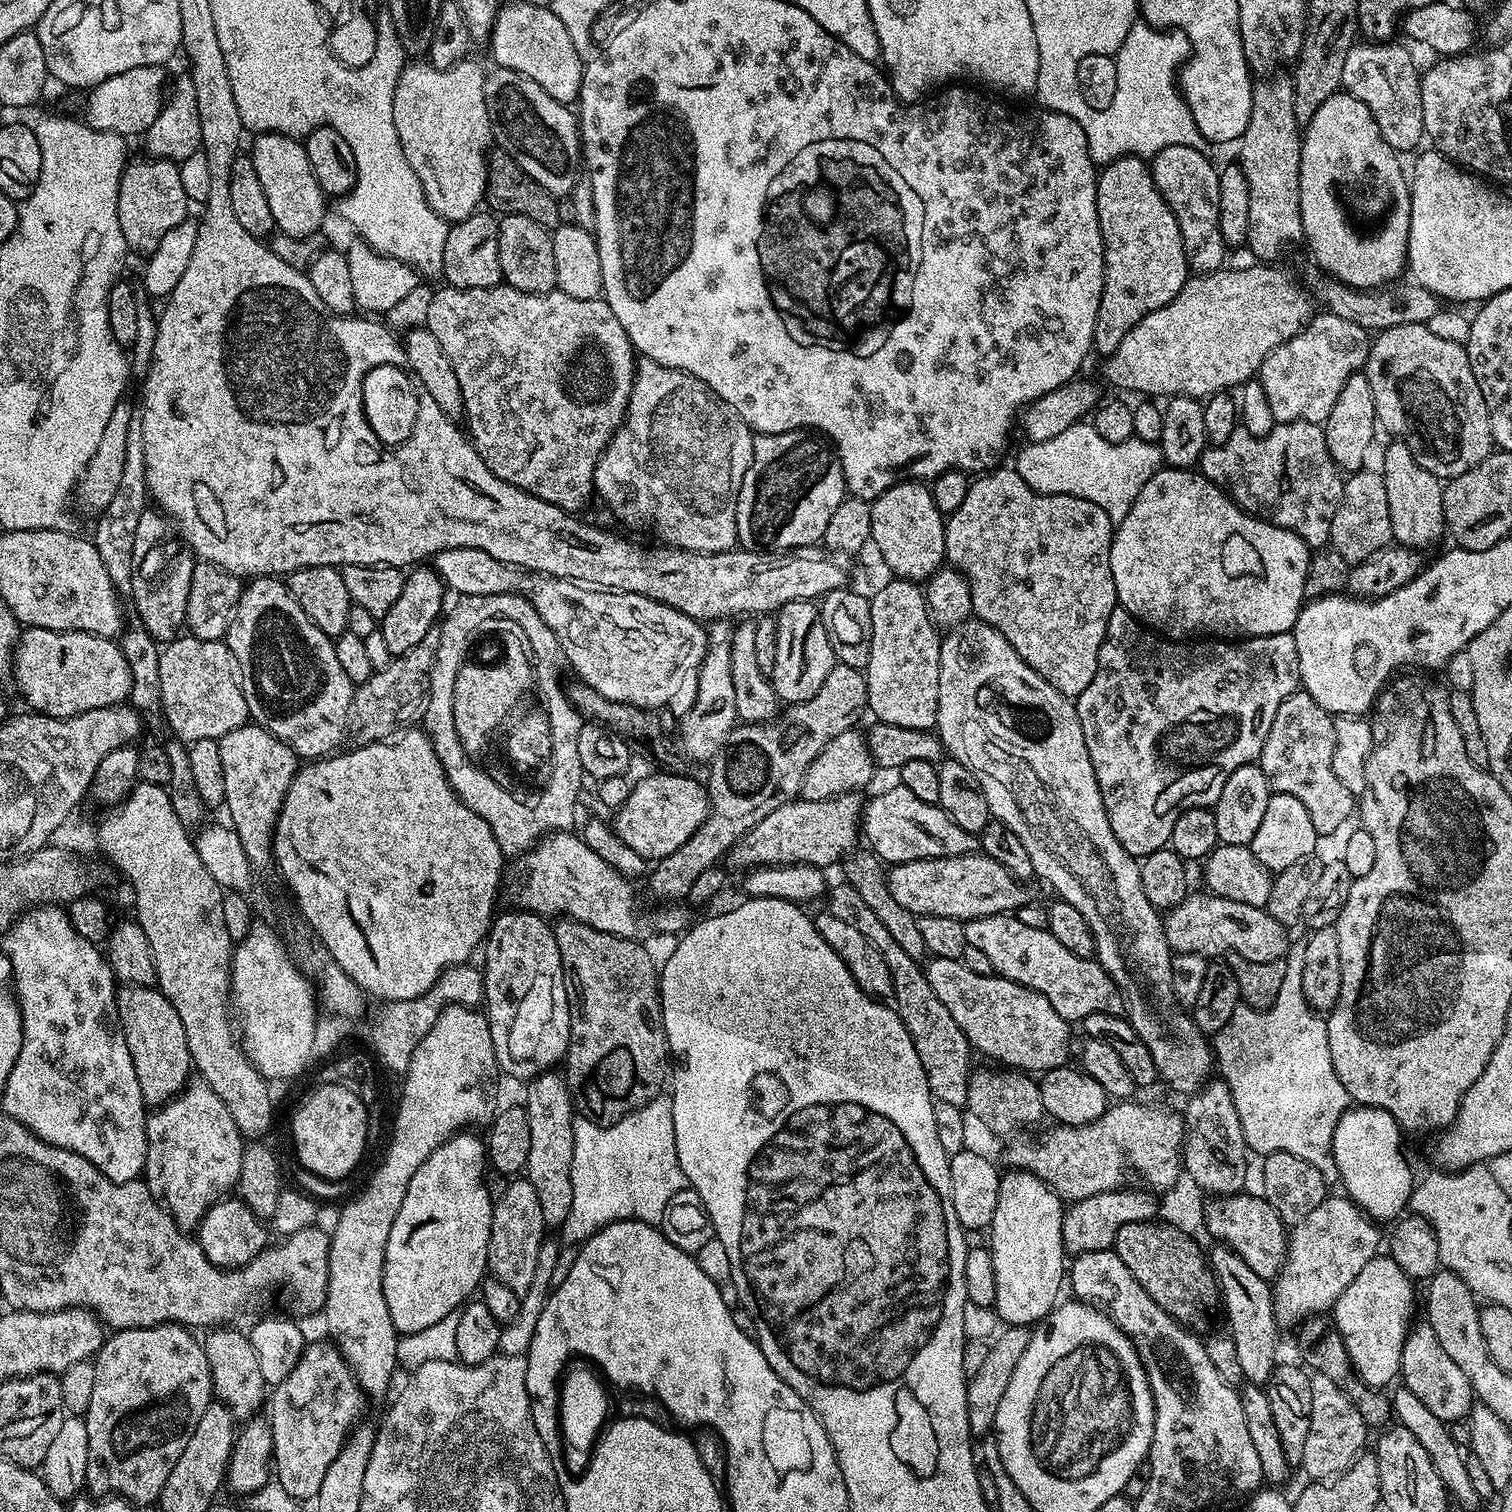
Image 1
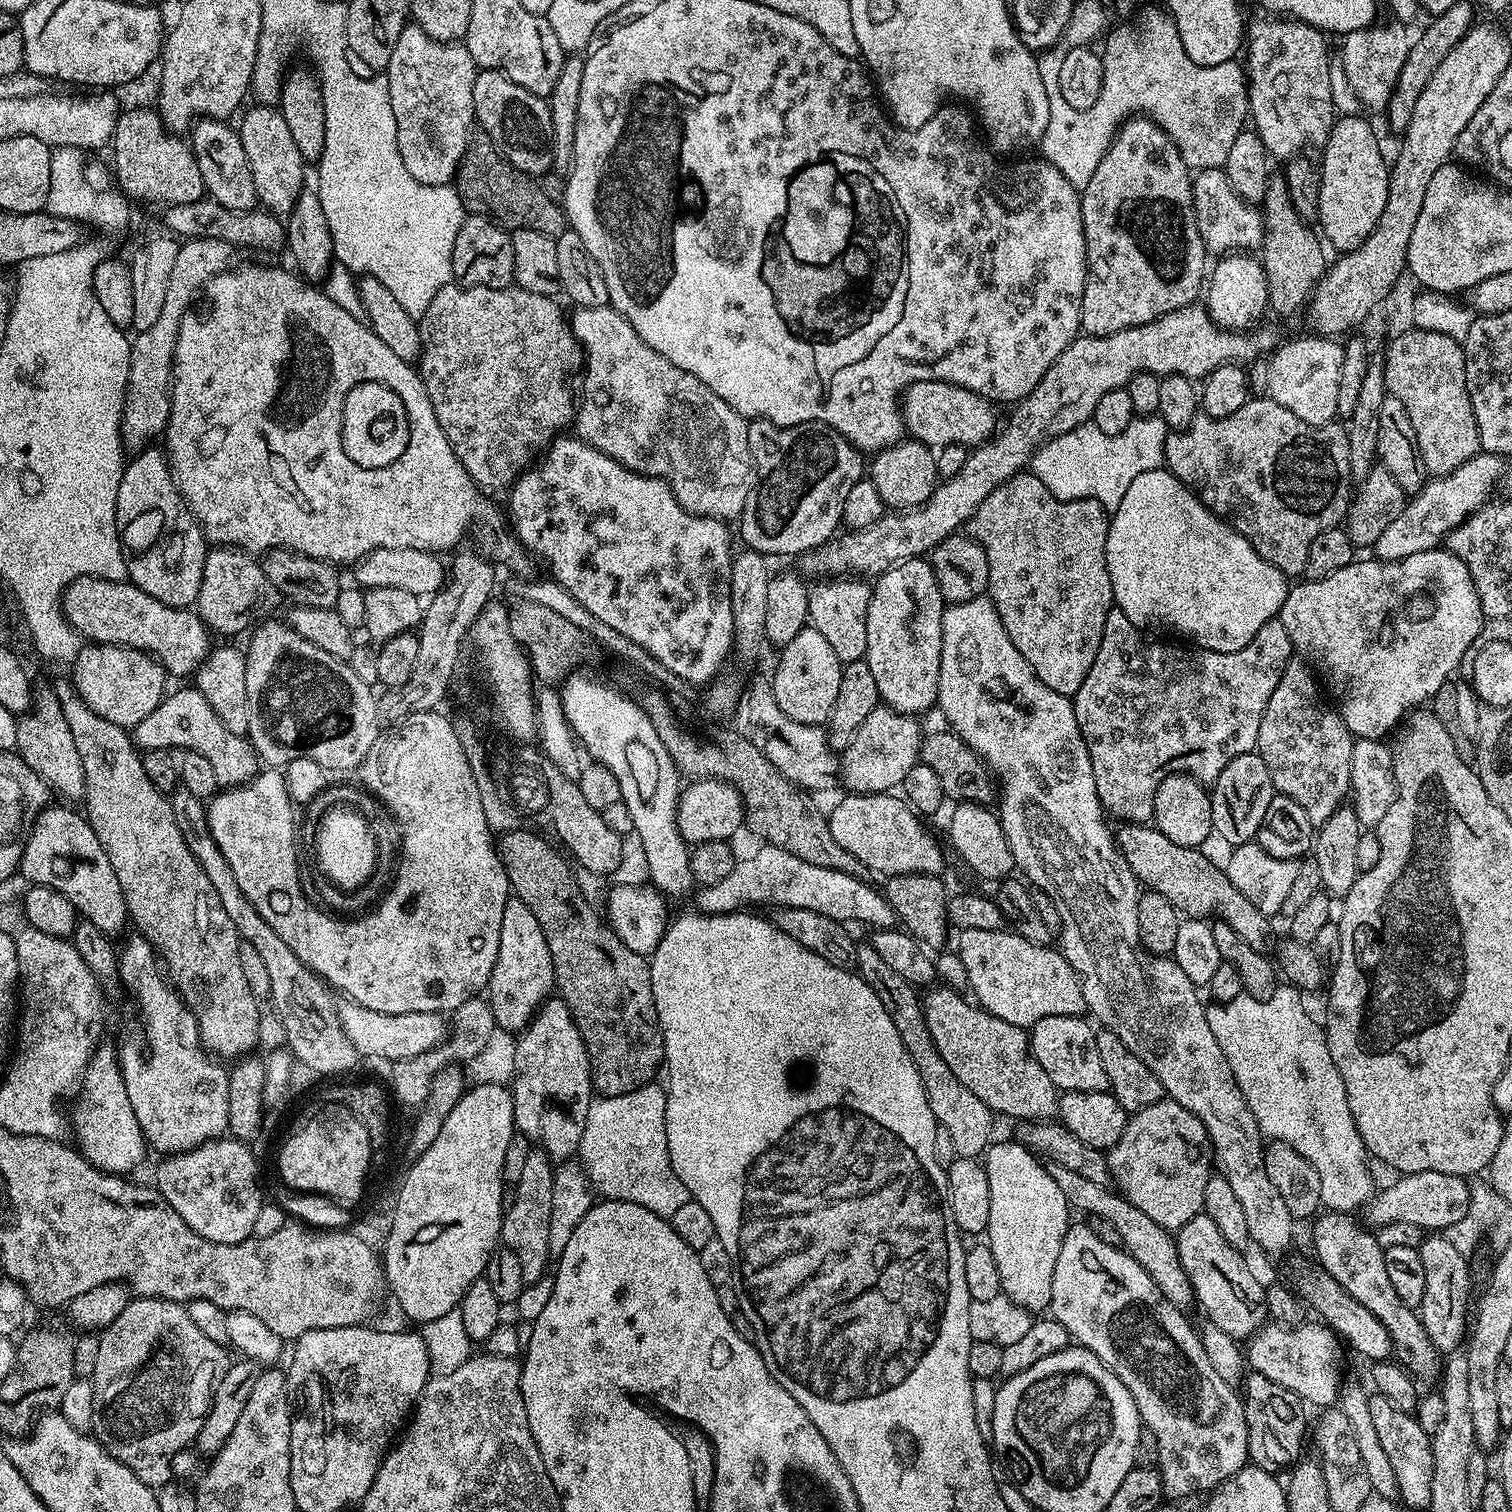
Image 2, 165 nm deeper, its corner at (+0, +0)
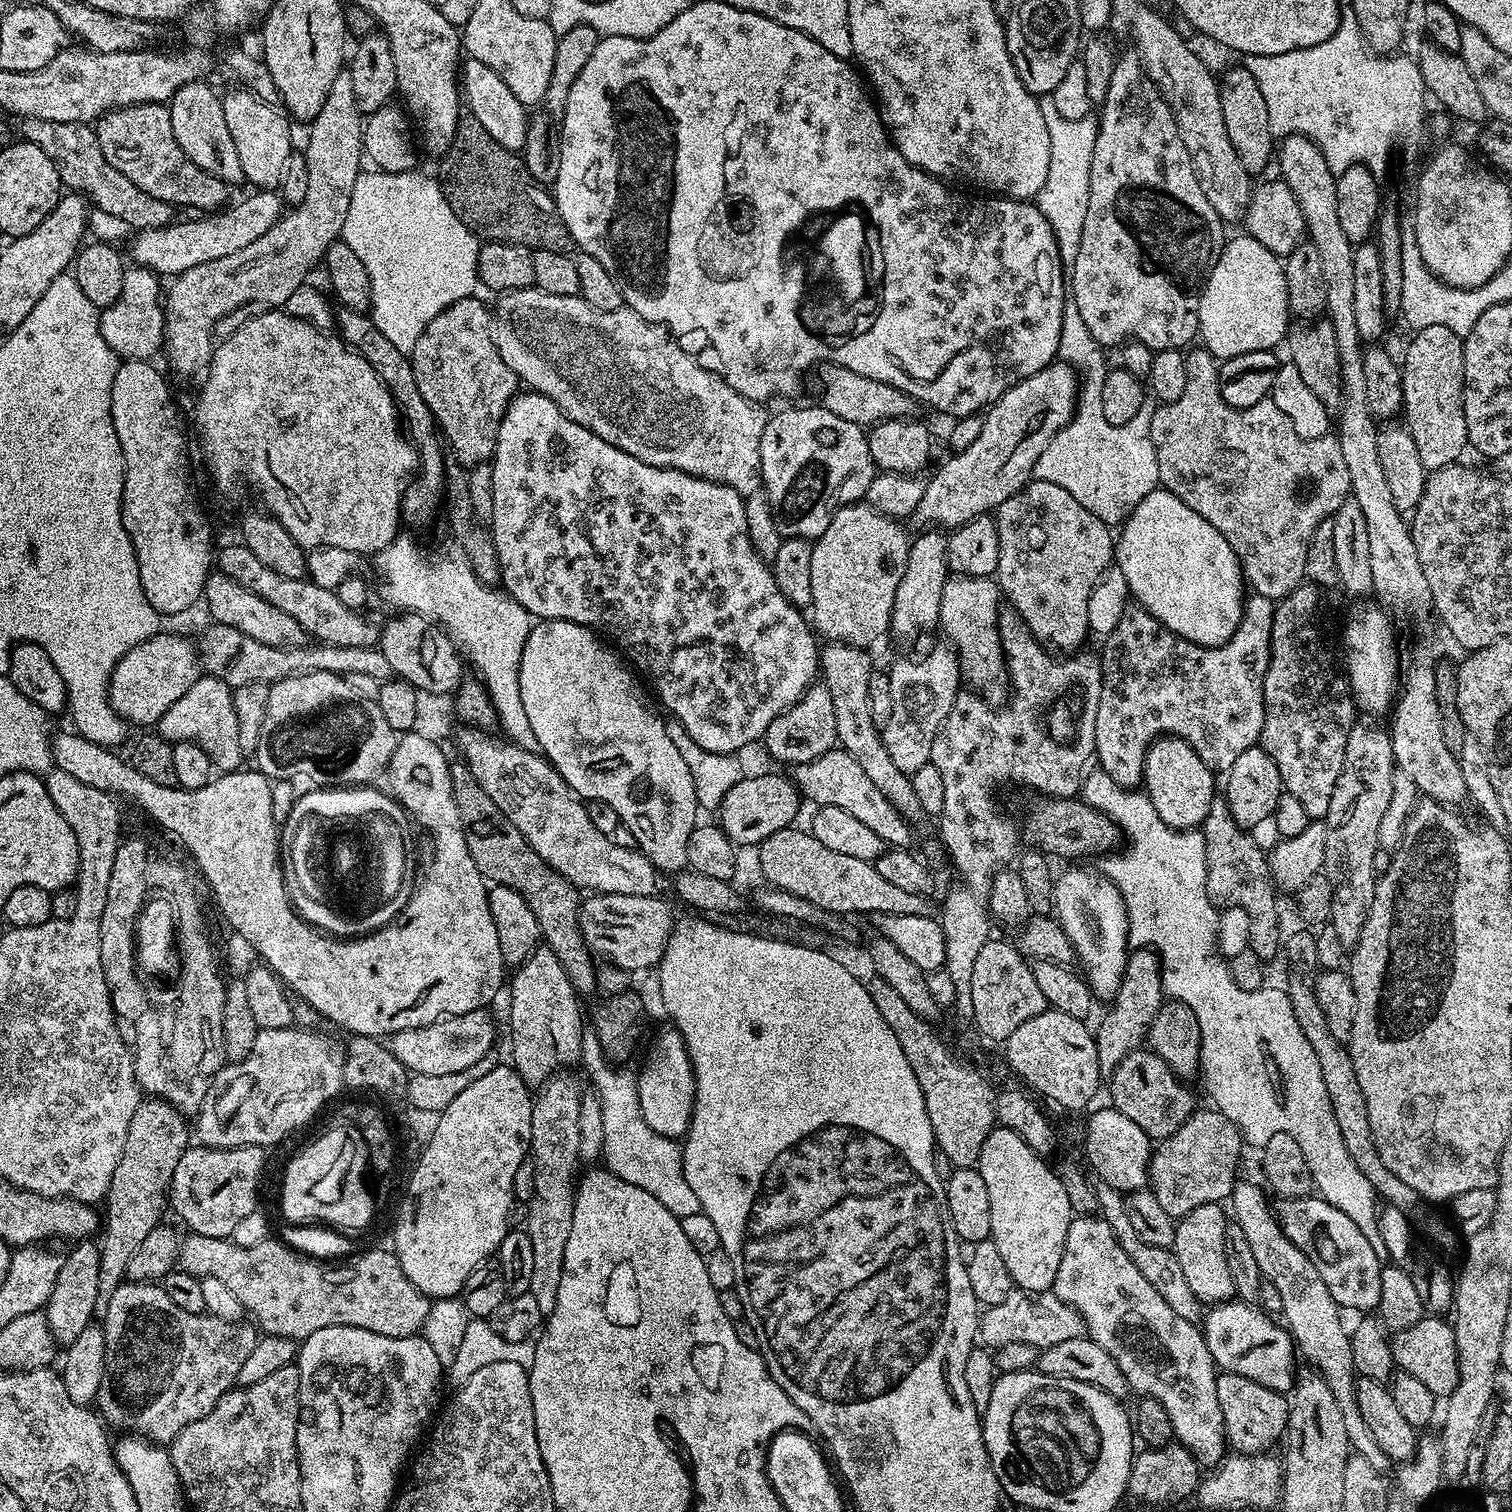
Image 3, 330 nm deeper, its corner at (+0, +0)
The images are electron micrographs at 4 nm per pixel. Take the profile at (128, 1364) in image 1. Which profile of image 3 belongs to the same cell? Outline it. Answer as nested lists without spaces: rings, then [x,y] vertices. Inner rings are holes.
[[[156,1282],[119,1284],[114,1294],[110,1294],[108,1313],[102,1318],[106,1370],[94,1401],[100,1419],[113,1429],[124,1428],[120,1430],[154,1444],[171,1445],[183,1428],[190,1426],[190,1422],[198,1422],[198,1418],[206,1418],[220,1399],[232,1391],[238,1370],[242,1370],[242,1362],[246,1362],[258,1339],[257,1329],[244,1323],[207,1314],[186,1314],[186,1310],[174,1306],[163,1286]]]

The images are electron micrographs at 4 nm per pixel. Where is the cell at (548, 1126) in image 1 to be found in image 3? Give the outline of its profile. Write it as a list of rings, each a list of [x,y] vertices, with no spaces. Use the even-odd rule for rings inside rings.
[[[538,946],[511,973],[508,992],[508,1028],[512,1031],[511,1067],[526,1082],[529,1089],[539,1089],[549,1078],[563,1073],[580,1059],[580,1039],[586,1027],[586,1021],[580,1017],[580,1008],[576,1005],[578,993],[570,982],[566,970],[562,970],[562,962],[558,962],[558,954],[546,946]]]

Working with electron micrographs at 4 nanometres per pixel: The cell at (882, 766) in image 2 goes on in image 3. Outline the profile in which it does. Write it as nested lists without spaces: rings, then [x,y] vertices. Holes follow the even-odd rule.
[[[941,642],[929,650],[925,656],[913,660],[896,660],[887,669],[890,678],[890,698],[894,698],[894,710],[890,710],[890,722],[882,730],[884,744],[891,761],[899,770],[911,774],[918,766],[930,762],[930,750],[934,746],[934,734],[946,722],[950,706],[961,691],[960,667],[956,653],[947,643]]]

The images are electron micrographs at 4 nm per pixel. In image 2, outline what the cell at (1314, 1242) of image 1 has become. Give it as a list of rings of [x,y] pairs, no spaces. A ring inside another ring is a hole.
[[[1410,1172],[1396,1179],[1400,1180],[1394,1181],[1381,1192],[1379,1189],[1367,1205],[1366,1213],[1376,1226],[1409,1224],[1436,1234],[1454,1226],[1468,1213],[1471,1190],[1465,1177],[1437,1172]]]

